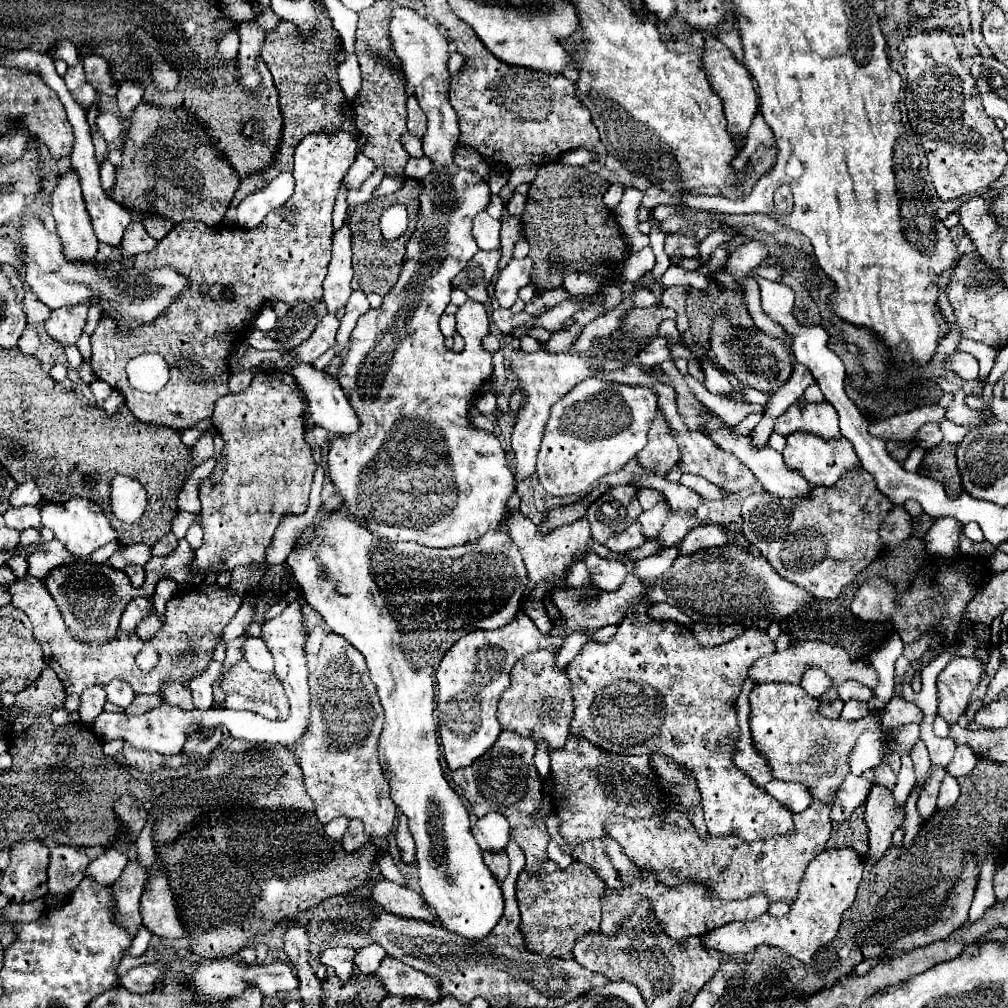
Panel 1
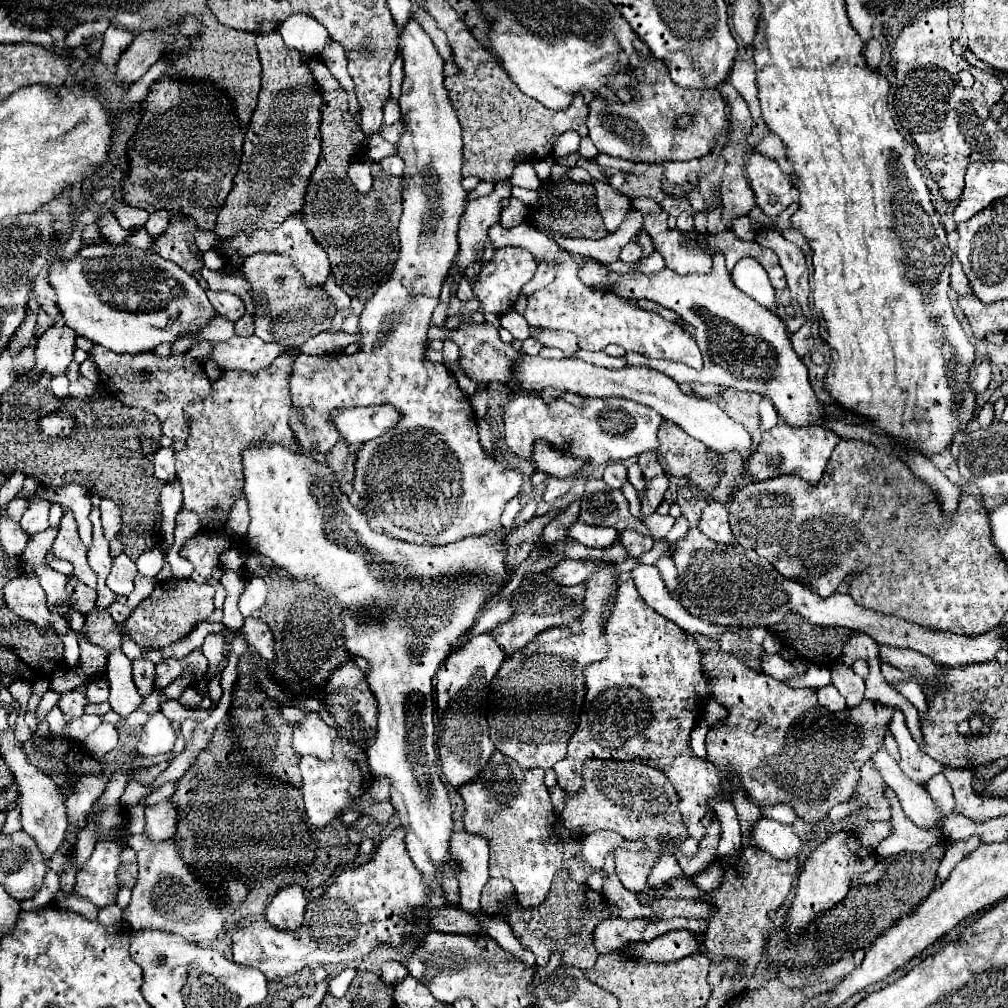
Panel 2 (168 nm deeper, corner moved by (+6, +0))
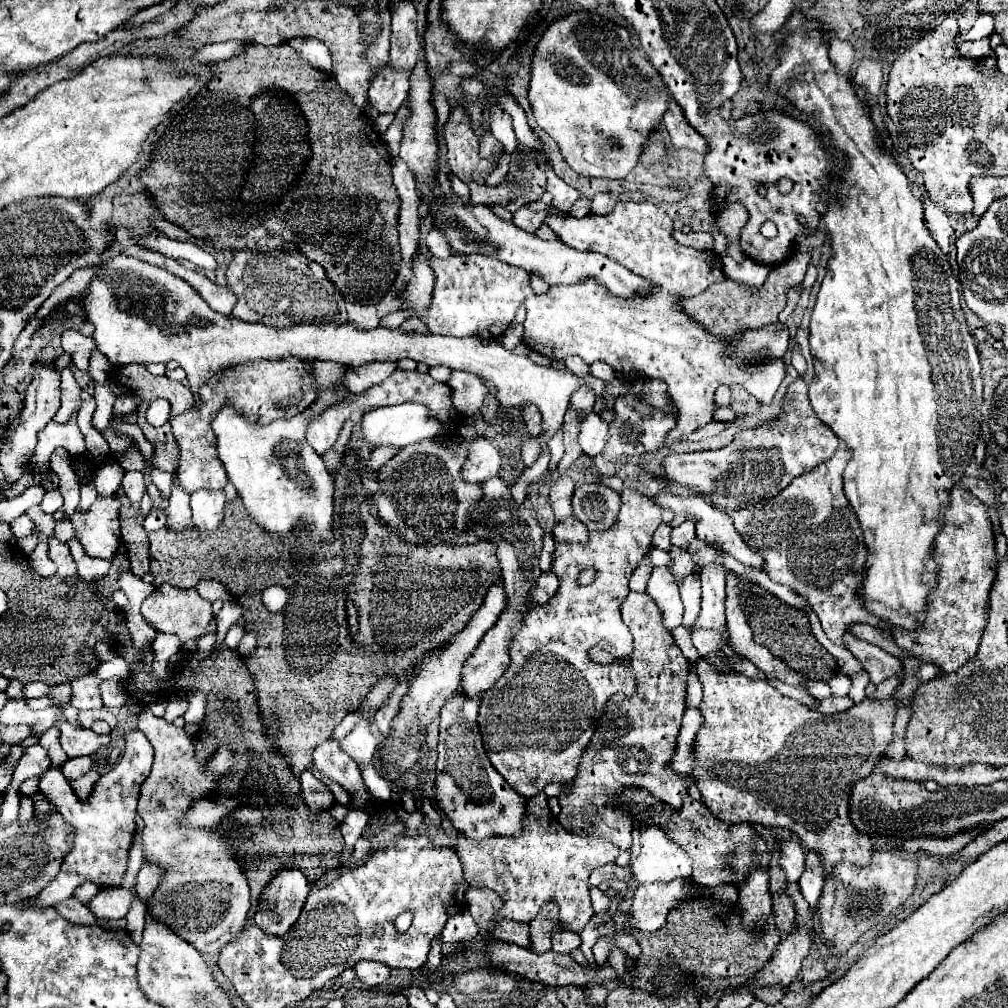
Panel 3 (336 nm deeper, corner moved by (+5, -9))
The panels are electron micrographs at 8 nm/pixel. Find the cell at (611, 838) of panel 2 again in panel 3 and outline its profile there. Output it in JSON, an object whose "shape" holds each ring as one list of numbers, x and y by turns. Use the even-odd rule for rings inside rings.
{"shape":[[648,827,642,837,642,853,632,857,630,869,640,883,672,881,676,877,690,877,692,861,660,827]]}

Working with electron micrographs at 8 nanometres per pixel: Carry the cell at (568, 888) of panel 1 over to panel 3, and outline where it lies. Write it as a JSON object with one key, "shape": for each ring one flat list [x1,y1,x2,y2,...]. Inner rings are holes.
{"shape":[[554,901,548,902,530,923,530,951,546,953,552,947,552,931,560,925,559,908]]}

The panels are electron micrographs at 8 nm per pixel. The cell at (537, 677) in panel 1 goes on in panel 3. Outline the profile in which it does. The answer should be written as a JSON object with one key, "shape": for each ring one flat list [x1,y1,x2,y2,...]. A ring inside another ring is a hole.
{"shape":[[626,489,620,495,622,507,614,527,608,531,590,533,590,541,586,545,556,543,552,571,560,577,560,589,546,605,524,617,524,625,516,633,510,647,510,665,506,673,482,695,478,725,484,739,484,749,508,785,528,799,536,797,548,783,572,781,578,771,580,755,590,743,606,701,618,691,626,695,634,693,634,679,626,667,616,663,594,663,588,655,592,647,608,651,614,659,628,657,632,653,632,635,620,617,620,605,628,595,628,581,634,569,650,549,652,533,662,523,662,507,650,497,640,495,634,489],[586,567,596,569,596,579,592,585,580,585,576,581,578,573]]}

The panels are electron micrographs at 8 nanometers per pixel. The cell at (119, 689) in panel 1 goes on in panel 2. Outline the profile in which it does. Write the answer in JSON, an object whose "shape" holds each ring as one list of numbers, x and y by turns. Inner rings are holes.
{"shape":[[105,678,95,680,87,686,87,702,105,702,109,698,109,682]]}

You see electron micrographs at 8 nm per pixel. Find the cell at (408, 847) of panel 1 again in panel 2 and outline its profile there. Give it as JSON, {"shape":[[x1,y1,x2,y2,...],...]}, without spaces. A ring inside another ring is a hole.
{"shape":[[395,828,379,844,369,862,339,872,327,892,307,904,305,924,297,932,275,932,267,920,239,928,231,936,233,962,261,970,269,982,277,982,303,968,353,962,379,944,401,946,415,932,413,926,419,920,415,912,425,908,429,892,431,886,423,882,423,874,417,870,405,848,405,830]]}

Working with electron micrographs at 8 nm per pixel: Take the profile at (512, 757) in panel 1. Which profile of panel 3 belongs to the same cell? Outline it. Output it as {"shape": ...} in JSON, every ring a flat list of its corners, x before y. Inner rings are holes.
{"shape":[[530,803,526,807,518,837,500,835,476,841,464,837,464,833,456,835,456,853,464,867,464,879,474,887,488,887,502,897,504,907,500,909,498,919,506,917,512,921,530,923,542,905,556,901,560,907,562,925,574,933,580,933,594,913,590,905,588,877,592,869,612,863,616,859,614,851,620,849,618,845,612,845,612,841,568,833,548,807,544,809,544,817,538,817]]}

